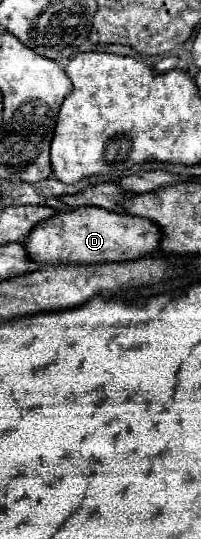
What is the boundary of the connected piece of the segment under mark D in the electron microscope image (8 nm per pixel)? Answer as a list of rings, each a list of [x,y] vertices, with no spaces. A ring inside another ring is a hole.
[[[94,206],[60,212],[46,222],[40,222],[26,238],[24,250],[32,262],[40,264],[94,264],[94,262],[128,262],[144,258],[160,244],[160,228],[130,214],[116,214]]]

